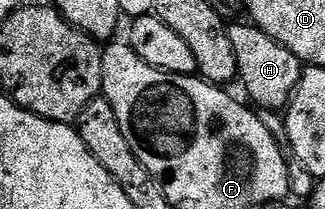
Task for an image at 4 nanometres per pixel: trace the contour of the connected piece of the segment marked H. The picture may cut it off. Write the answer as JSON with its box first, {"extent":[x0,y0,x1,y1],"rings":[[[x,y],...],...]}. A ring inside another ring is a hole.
{"extent":[229,25,304,111],"rings":[[[245,25],[229,27],[232,49],[236,52],[238,78],[240,83],[242,82],[243,88],[246,89],[247,96],[245,95],[245,97],[255,107],[262,110],[285,111],[286,107],[290,105],[290,99],[294,96],[294,89],[302,79],[304,63],[292,52],[288,52],[288,48],[284,48],[279,42],[272,40],[272,36],[268,36],[257,26]]]}

